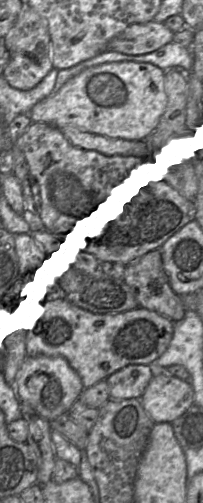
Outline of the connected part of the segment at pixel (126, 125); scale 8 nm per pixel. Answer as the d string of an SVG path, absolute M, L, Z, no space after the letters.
M113 62L97 65L83 70L57 92L35 104L28 115L33 122L54 125L59 129L77 128L104 138L144 142L156 130L167 108L165 76L165 71L149 63Z

